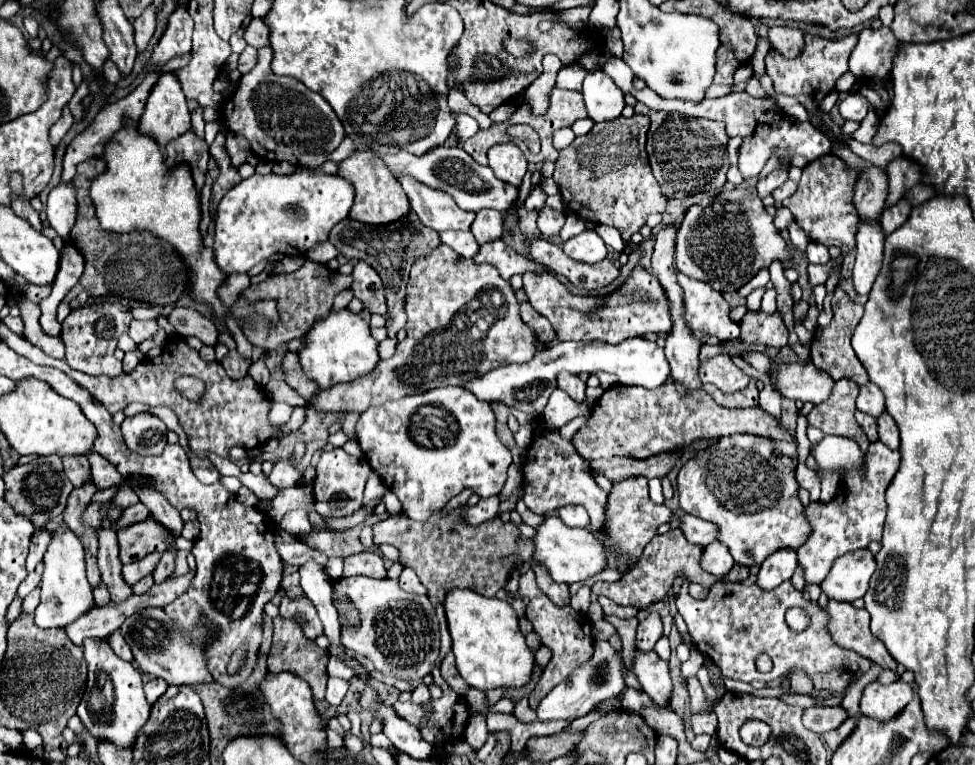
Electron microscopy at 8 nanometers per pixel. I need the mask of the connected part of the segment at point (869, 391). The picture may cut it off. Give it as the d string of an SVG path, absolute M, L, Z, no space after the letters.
M874 383L862 385L862 387L860 387L858 401L856 401L856 407L858 407L862 413L868 413L868 415L872 415L872 417L880 417L880 415L886 411L882 391L880 391Z

